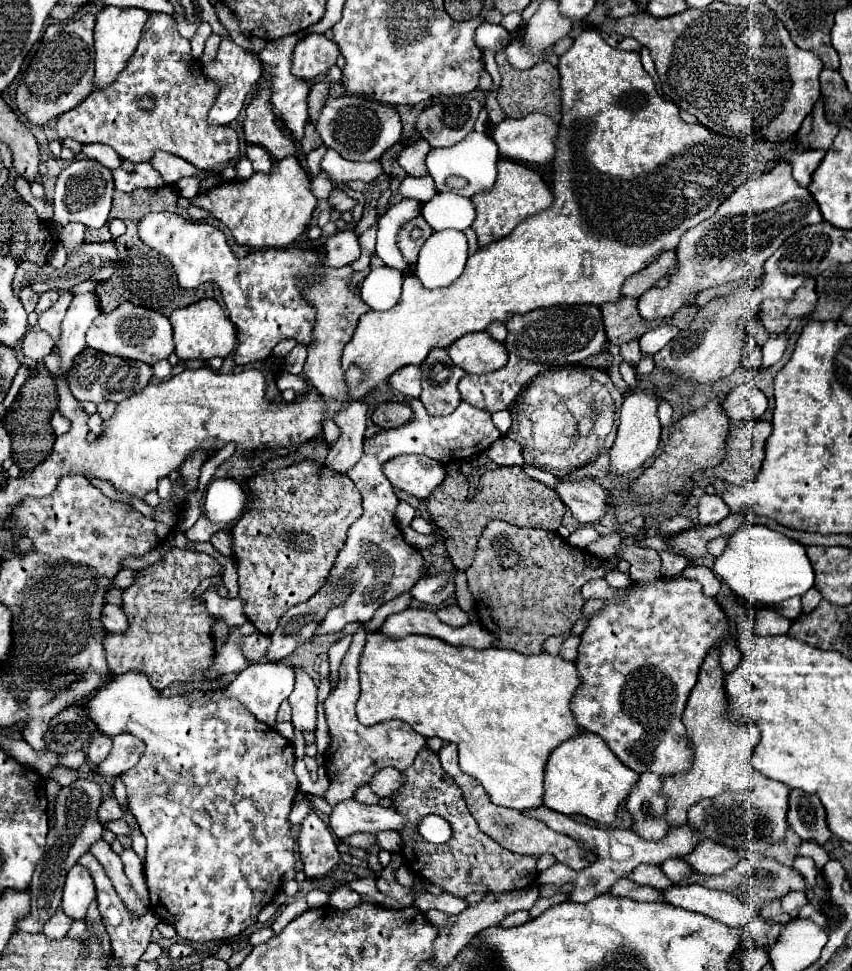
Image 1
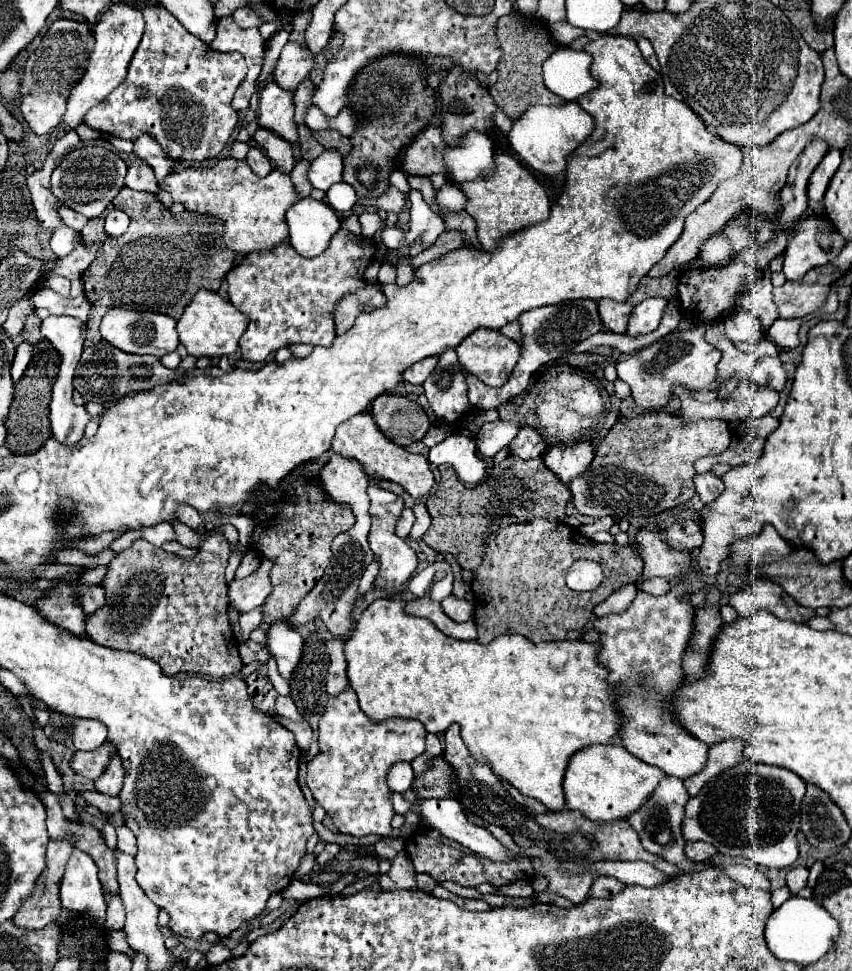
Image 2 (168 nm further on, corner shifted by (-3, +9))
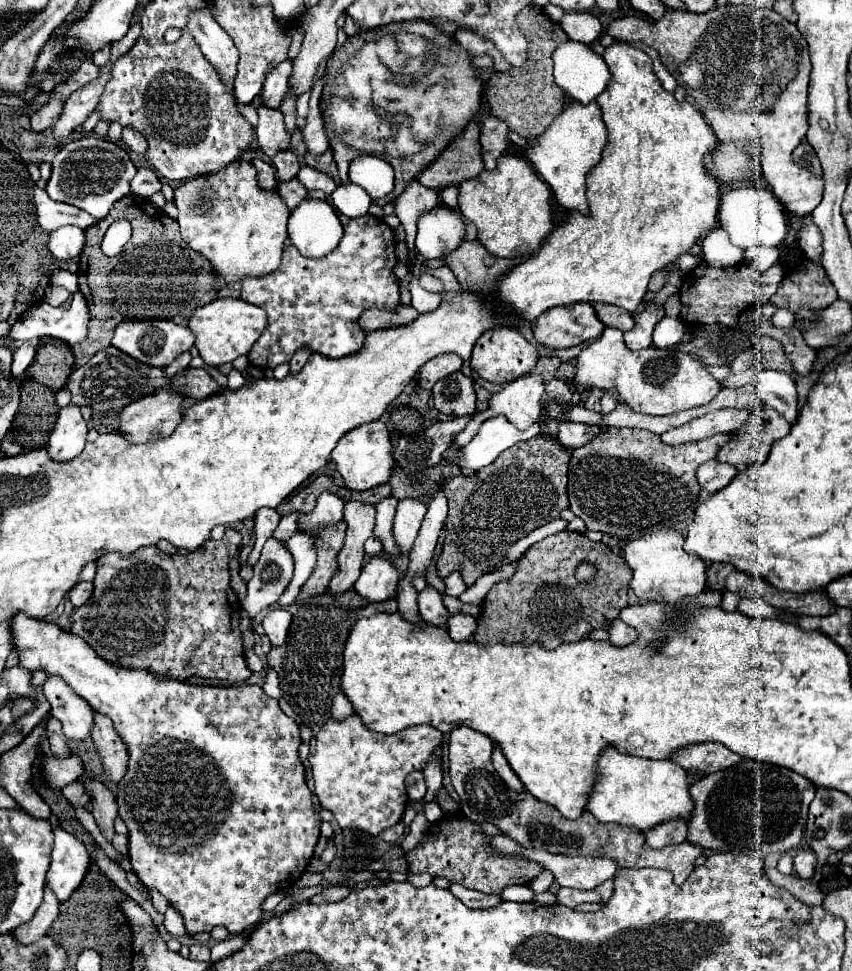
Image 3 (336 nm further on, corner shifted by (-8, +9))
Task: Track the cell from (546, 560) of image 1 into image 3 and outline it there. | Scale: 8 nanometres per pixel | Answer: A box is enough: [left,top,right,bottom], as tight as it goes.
[475,531,633,649]

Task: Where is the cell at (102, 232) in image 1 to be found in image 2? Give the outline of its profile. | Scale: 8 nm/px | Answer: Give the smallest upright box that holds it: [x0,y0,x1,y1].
[82,187,238,347]

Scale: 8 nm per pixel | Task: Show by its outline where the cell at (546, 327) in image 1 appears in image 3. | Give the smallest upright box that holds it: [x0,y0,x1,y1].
[533,303,605,349]

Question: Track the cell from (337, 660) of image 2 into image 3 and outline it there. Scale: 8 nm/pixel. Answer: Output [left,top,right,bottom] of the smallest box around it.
[331,691,353,719]

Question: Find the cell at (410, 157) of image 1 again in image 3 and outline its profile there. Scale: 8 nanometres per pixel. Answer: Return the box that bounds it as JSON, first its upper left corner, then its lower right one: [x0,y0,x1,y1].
[417,121,483,189]

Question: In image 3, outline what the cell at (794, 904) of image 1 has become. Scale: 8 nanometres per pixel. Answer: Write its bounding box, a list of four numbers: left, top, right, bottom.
[793,851,815,879]

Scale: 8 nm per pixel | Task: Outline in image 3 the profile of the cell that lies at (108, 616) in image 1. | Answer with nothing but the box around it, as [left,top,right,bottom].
[69,583,93,607]

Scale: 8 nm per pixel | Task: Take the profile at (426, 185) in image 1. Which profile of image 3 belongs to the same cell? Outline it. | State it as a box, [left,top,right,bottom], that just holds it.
[439,185,457,209]

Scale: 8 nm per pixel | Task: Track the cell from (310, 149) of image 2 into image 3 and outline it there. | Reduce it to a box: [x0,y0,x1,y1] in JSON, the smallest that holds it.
[305,149,337,179]

